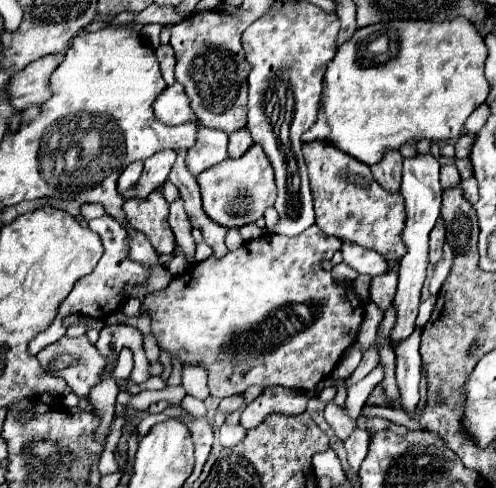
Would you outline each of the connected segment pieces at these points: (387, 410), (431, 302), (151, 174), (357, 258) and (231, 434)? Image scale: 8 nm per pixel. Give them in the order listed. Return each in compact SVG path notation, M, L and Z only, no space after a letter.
M365 406L362 410L362 414L366 417L380 417L390 420L391 422L403 425L409 430L417 431L422 430L423 427L420 423L412 419L403 410L396 410L387 406Z
M431 295L427 300L420 303L415 322L417 328L422 329L430 320L431 314L436 304L436 300L437 295Z
M161 150L161 152L153 154L151 158L147 158L141 178L137 180L137 184L133 188L123 192L121 198L123 200L147 198L151 194L151 190L157 190L167 180L173 162L175 162L175 150Z
M343 242L343 262L347 266L351 266L353 270L357 270L359 274L369 274L369 276L377 276L377 274L383 274L387 272L389 264L383 256L379 256L377 252L373 250L367 250L363 246L357 246L357 244L351 244L351 242Z
M223 424L223 426L219 428L219 440L221 440L221 444L223 444L225 448L239 444L239 440L241 440L243 436L245 436L245 430L243 430L241 426Z

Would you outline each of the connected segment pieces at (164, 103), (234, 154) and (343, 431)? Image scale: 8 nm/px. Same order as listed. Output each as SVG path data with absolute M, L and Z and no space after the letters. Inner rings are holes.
M177 82L173 86L167 86L155 100L155 116L159 116L159 120L169 126L197 122L197 116L189 106L189 98L183 86Z
M247 128L229 134L229 158L241 158L249 146L253 146L253 140Z
M329 402L327 408L325 408L325 420L329 422L329 426L333 428L335 436L337 436L341 442L345 442L345 440L349 438L349 434L357 428L357 422L355 422L353 418L349 418L347 412L345 412L343 408L335 406L333 402Z

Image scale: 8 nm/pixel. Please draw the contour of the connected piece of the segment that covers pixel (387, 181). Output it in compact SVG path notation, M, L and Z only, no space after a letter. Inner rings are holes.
M387 152L387 156L371 166L373 178L387 188L389 192L399 192L401 188L401 172L403 172L403 156L399 152Z

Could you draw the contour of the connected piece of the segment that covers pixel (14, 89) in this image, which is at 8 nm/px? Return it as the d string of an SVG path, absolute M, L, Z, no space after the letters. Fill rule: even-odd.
M45 56L43 60L35 60L35 64L27 64L23 72L17 72L15 78L9 80L5 92L17 112L35 104L41 106L51 96L49 76L57 64L59 60L55 56Z

